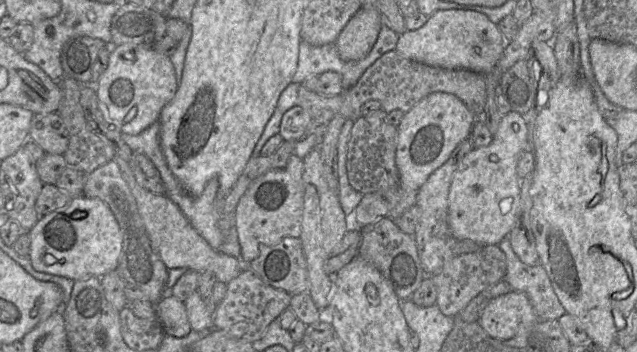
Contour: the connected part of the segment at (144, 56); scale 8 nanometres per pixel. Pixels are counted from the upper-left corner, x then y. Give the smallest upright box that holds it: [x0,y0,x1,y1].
[93,44,178,135]

